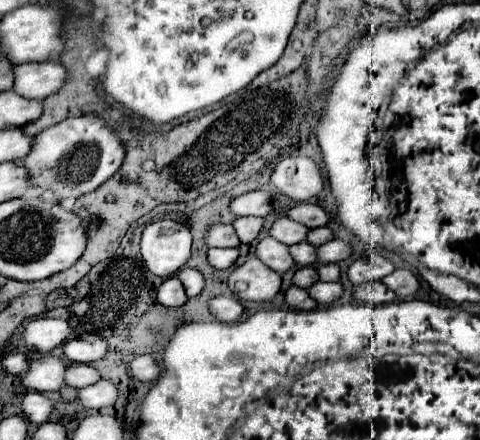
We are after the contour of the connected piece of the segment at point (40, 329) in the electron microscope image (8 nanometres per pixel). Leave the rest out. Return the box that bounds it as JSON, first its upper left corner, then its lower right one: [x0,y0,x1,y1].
[23,318,71,352]

